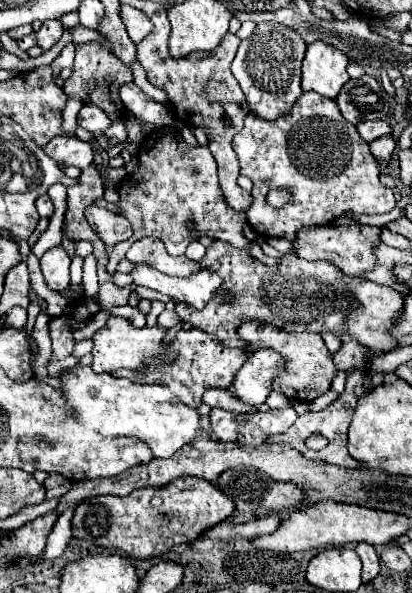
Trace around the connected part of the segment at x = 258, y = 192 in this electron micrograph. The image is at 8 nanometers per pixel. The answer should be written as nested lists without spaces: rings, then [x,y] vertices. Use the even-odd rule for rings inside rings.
[[[303,93],[293,109],[279,117],[277,121],[263,123],[263,119],[255,119],[255,115],[245,117],[243,129],[233,137],[233,149],[239,157],[241,175],[253,181],[251,189],[251,205],[247,209],[247,223],[253,227],[257,235],[263,237],[283,237],[291,243],[297,241],[297,233],[309,227],[327,227],[335,225],[335,221],[347,213],[351,215],[377,215],[389,213],[395,207],[395,195],[391,189],[379,183],[379,163],[369,155],[369,145],[357,133],[357,127],[343,119],[337,103],[333,99],[325,99],[319,93]],[[289,187],[293,193],[293,201],[281,209],[267,205],[267,193],[271,189]]]

